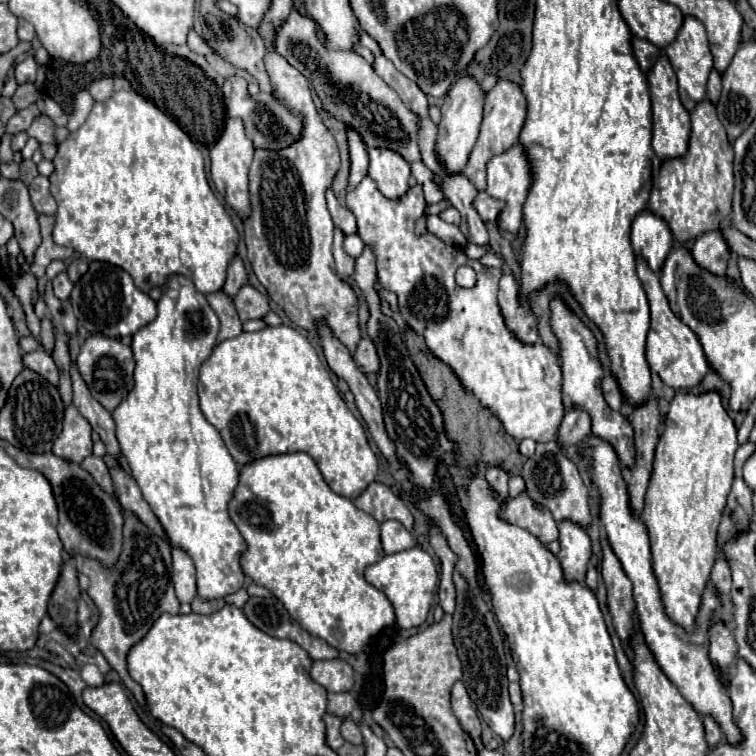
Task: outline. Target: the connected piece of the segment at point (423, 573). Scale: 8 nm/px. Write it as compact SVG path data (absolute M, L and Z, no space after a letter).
M412 547L406 551L394 553L394 555L386 555L386 557L382 557L382 561L368 565L364 571L364 577L370 585L380 589L388 597L388 601L394 607L398 627L414 629L426 621L430 603L434 597L434 589L438 585L438 573L436 573L436 565L434 565L432 557L424 549Z

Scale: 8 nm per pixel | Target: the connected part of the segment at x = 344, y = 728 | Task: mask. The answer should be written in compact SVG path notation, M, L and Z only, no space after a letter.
M348 717L342 721L340 725L340 731L342 731L342 737L354 745L362 745L362 733L358 729L358 725L354 721L350 721Z

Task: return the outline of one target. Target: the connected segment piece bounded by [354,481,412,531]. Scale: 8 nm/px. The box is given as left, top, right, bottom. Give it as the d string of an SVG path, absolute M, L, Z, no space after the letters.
M370 483L356 499L354 505L362 511L366 511L368 515L372 515L378 523L394 519L400 521L408 531L412 529L412 511L410 505L392 493L392 489L384 483Z

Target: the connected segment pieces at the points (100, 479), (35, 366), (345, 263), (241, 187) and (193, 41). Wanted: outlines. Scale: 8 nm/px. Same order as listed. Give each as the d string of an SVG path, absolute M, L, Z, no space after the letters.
M90 455L88 459L84 459L80 463L80 467L84 467L84 471L88 471L96 483L102 487L102 491L108 491L108 495L114 493L114 487L112 487L112 479L110 479L110 473L108 473L108 467L106 463L100 459L100 457L94 457Z
M44 349L24 353L22 361L24 361L24 367L28 367L28 369L40 373L40 375L44 375L44 379L48 379L48 383L58 385L58 369L56 369L50 353L46 353Z
M336 229L336 233L334 233L334 259L336 259L336 269L338 269L338 275L342 279L348 279L348 277L352 277L352 271L354 271L354 259L342 249L342 241L344 241L342 231Z
M228 119L226 129L222 137L216 141L216 145L210 149L210 163L212 163L212 181L216 189L222 193L226 203L238 213L242 221L246 221L252 213L250 205L250 193L248 193L248 167L252 163L254 155L254 145L252 141L244 135L244 127L240 119Z
M194 31L188 33L188 47L190 47L194 53L198 53L198 55L210 55L210 53L212 53L210 47L206 45L206 41L204 41L200 35L196 35Z

